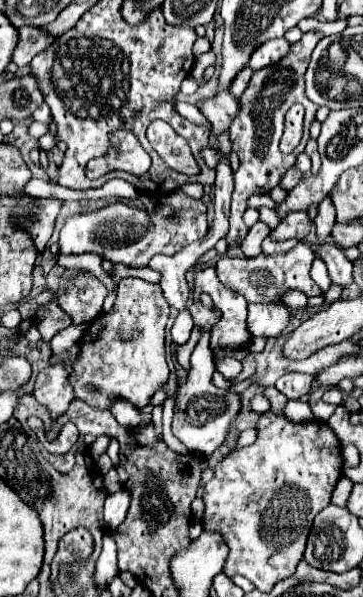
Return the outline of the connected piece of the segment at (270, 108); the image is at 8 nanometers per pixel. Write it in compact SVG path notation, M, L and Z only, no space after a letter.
M318 31L304 33L302 39L292 45L286 61L280 61L278 65L272 65L270 69L254 71L248 89L240 97L242 117L238 117L238 121L234 121L234 125L230 125L230 143L232 143L232 151L238 153L238 157L240 157L240 166L234 173L236 189L234 189L234 197L232 197L228 245L240 243L248 233L248 227L242 221L242 213L246 209L246 199L254 193L262 195L262 193L268 193L272 187L276 187L280 181L280 175L290 165L294 165L296 157L304 151L304 145L310 137L310 129L304 131L300 147L296 147L292 153L280 153L278 141L280 141L282 129L284 129L284 115L294 103L302 103L306 107L306 127L314 121L318 105L314 105L304 93L304 71L308 67L310 55L320 39L322 39L322 33L318 33Z

